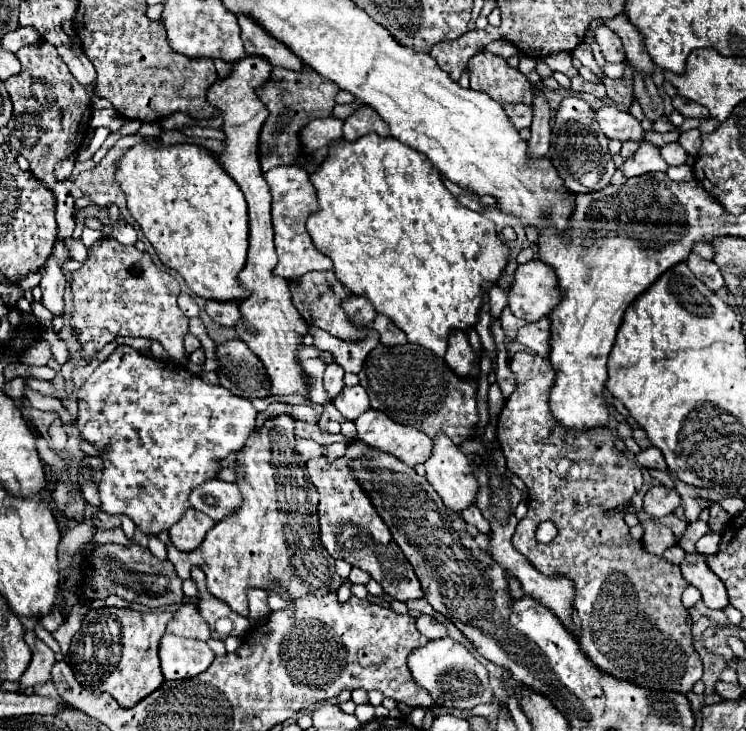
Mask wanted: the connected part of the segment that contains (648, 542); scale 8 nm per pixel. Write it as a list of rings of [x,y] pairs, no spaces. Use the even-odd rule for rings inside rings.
[[[639,521],[639,523],[641,523],[643,529],[645,529],[641,541],[643,541],[643,545],[645,545],[645,549],[647,549],[649,553],[653,553],[653,555],[663,555],[663,551],[665,551],[667,547],[671,547],[671,545],[677,543],[675,535],[673,535],[665,525],[653,523],[653,521]]]

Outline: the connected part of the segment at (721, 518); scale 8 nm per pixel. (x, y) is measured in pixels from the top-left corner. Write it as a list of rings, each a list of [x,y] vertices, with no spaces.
[[[717,503],[715,505],[711,505],[711,509],[709,509],[709,529],[713,531],[713,533],[723,533],[723,529],[725,529],[725,525],[729,523],[729,513],[727,511],[723,511]]]

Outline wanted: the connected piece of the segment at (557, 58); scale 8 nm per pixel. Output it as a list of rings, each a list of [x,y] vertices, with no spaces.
[[[553,53],[549,57],[545,57],[545,63],[553,69],[559,71],[567,77],[577,77],[577,69],[571,65],[571,55],[569,53]]]

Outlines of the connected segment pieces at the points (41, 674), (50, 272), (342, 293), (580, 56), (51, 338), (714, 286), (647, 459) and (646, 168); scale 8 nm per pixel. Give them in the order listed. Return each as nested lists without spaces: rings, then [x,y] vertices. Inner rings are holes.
[[[25,629],[25,641],[33,651],[33,659],[19,681],[21,689],[33,687],[37,683],[47,683],[51,679],[51,667],[55,663],[55,653],[31,629]]]
[[[61,241],[55,243],[51,257],[47,263],[41,267],[41,291],[43,291],[43,307],[53,313],[53,317],[59,317],[65,313],[63,309],[63,291],[65,291],[65,273],[61,269],[61,263],[69,261],[69,249]]]
[[[333,269],[325,271],[325,273],[311,273],[311,275],[305,275],[305,277],[299,277],[299,279],[293,279],[289,283],[291,287],[291,295],[293,295],[293,305],[297,307],[299,315],[313,327],[319,327],[327,333],[331,333],[333,337],[337,339],[343,339],[343,341],[361,341],[367,337],[369,333],[369,327],[367,325],[351,325],[349,321],[349,315],[345,315],[345,311],[341,309],[341,303],[345,301],[347,297],[347,289],[341,285],[341,281],[337,281]]]
[[[581,43],[572,54],[583,66],[588,67],[594,74],[601,78],[601,69],[596,63],[592,50],[588,44]]]
[[[43,329],[43,335],[41,335],[43,339],[47,339],[47,343],[49,343],[49,347],[51,347],[51,353],[53,353],[53,357],[57,359],[57,363],[59,365],[63,365],[65,361],[67,361],[67,349],[65,349],[65,343],[53,333],[53,329]]]
[[[693,253],[689,257],[687,265],[699,277],[699,281],[703,281],[711,291],[719,291],[723,287],[723,277],[721,277],[721,271],[719,271],[717,263],[705,261],[705,259],[701,259],[699,255]]]
[[[649,447],[649,449],[643,449],[637,453],[637,465],[641,467],[647,467],[647,469],[659,469],[659,471],[667,471],[667,463],[661,455],[659,449],[655,447]]]
[[[641,143],[637,153],[629,157],[621,167],[625,177],[639,177],[643,173],[653,173],[653,171],[667,171],[667,163],[659,155],[659,149],[651,143]]]

